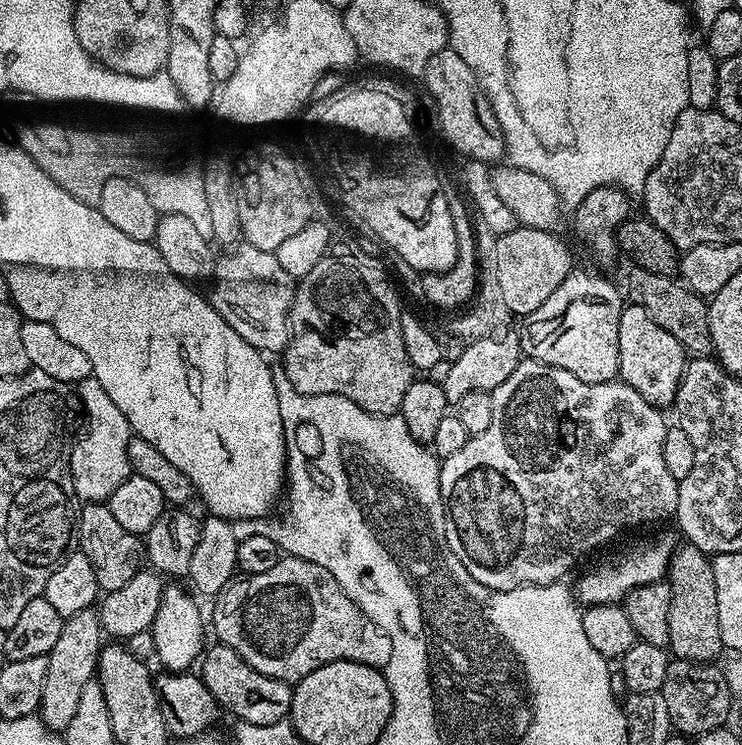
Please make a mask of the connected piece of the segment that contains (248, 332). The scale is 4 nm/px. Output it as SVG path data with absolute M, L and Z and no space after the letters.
M246 242L237 243L225 252L228 253L216 261L216 285L210 291L214 310L218 310L218 314L222 314L222 318L226 318L250 346L265 354L283 353L290 339L290 313L296 293L294 277L282 270L275 252L258 250L258 246Z

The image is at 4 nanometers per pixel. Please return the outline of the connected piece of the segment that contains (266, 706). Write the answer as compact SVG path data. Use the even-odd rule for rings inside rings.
M219 642L209 643L199 661L198 675L217 705L236 716L237 721L245 720L254 726L270 726L270 722L289 719L293 685L254 670L254 666L250 666L250 662L246 662L238 650L230 650L230 646Z

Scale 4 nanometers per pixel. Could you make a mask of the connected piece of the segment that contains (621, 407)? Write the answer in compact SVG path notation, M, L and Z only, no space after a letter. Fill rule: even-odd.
M531 358L521 359L520 365L492 392L494 402L494 419L482 434L469 436L466 446L458 450L458 454L450 454L450 458L442 461L440 466L440 493L444 503L444 515L448 517L446 542L454 554L458 554L458 562L466 566L468 573L482 586L494 590L514 590L523 584L554 584L565 579L564 575L583 558L587 552L600 548L611 542L615 536L623 534L627 528L640 528L643 524L652 524L655 520L675 517L678 506L678 490L680 485L670 474L666 462L662 459L662 442L666 442L666 430L669 425L664 421L665 413L656 408L634 386L622 379L607 380L591 384L582 382L570 374L570 370L562 370L558 366L543 364Z

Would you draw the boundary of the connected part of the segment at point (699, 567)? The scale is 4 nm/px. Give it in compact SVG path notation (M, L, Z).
M684 542L673 551L672 561L668 563L668 575L666 577L670 586L670 642L668 648L671 655L677 660L692 660L695 664L711 664L721 659L720 652L725 651L724 643L722 642L722 630L718 630L718 586L714 586L714 570L712 569L712 561L708 553L698 550L694 545Z

